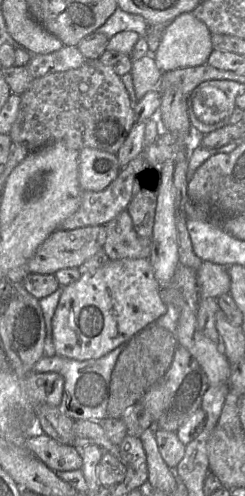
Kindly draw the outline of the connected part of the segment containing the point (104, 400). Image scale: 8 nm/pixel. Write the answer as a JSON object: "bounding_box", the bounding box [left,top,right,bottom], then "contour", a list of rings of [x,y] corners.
{"bounding_box":[33,340,129,421],"contour":[[[129,340],[98,359],[80,361],[56,354],[53,356],[43,355],[33,366],[33,371],[36,373],[56,372],[63,376],[64,392],[61,403],[58,405],[63,414],[74,421],[102,421],[107,417],[112,368],[120,357],[119,355],[122,355],[124,349],[128,347],[128,342]]]}

